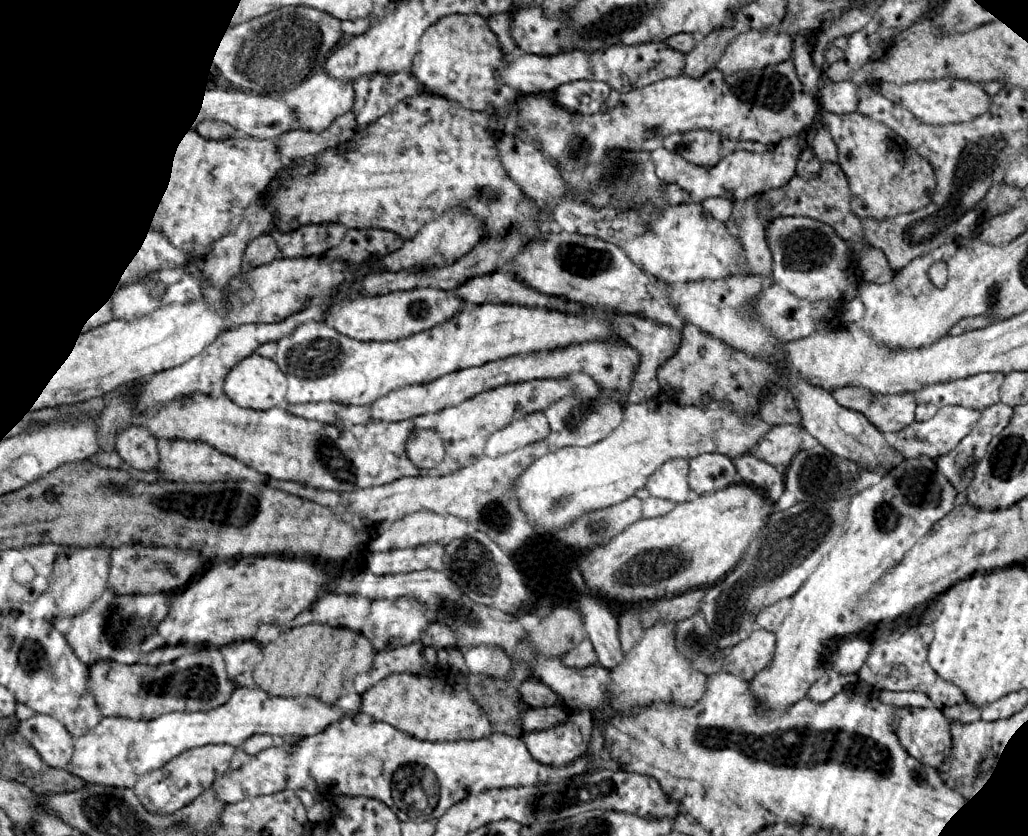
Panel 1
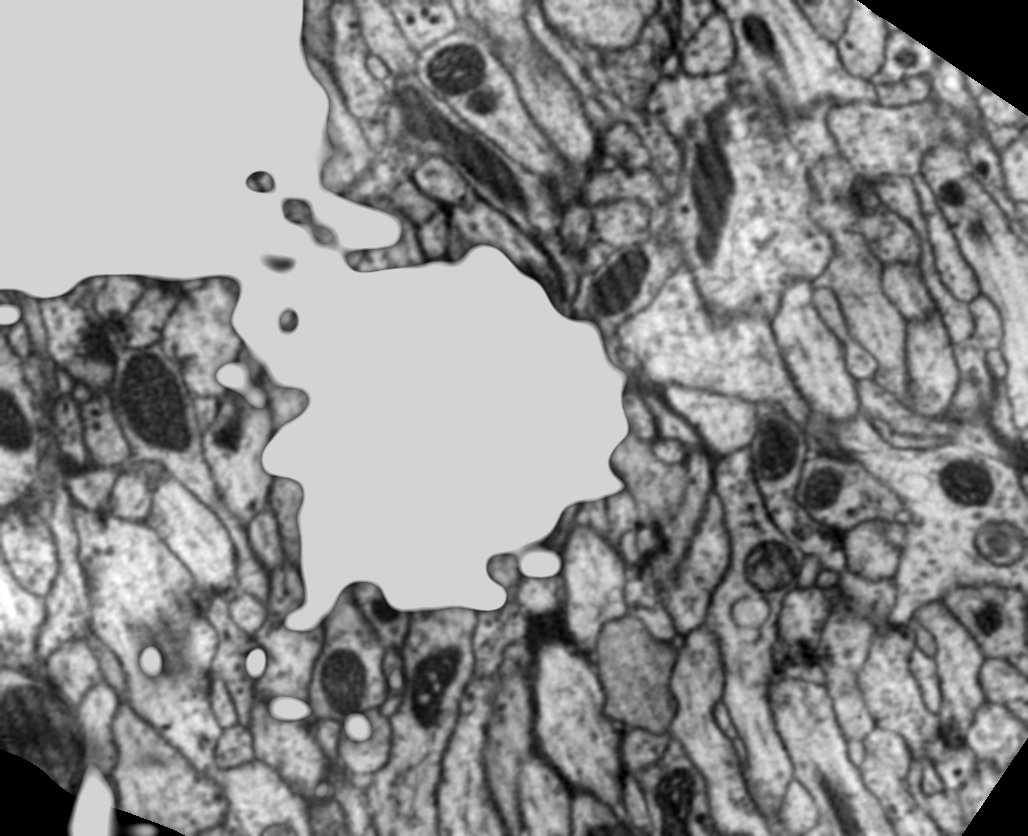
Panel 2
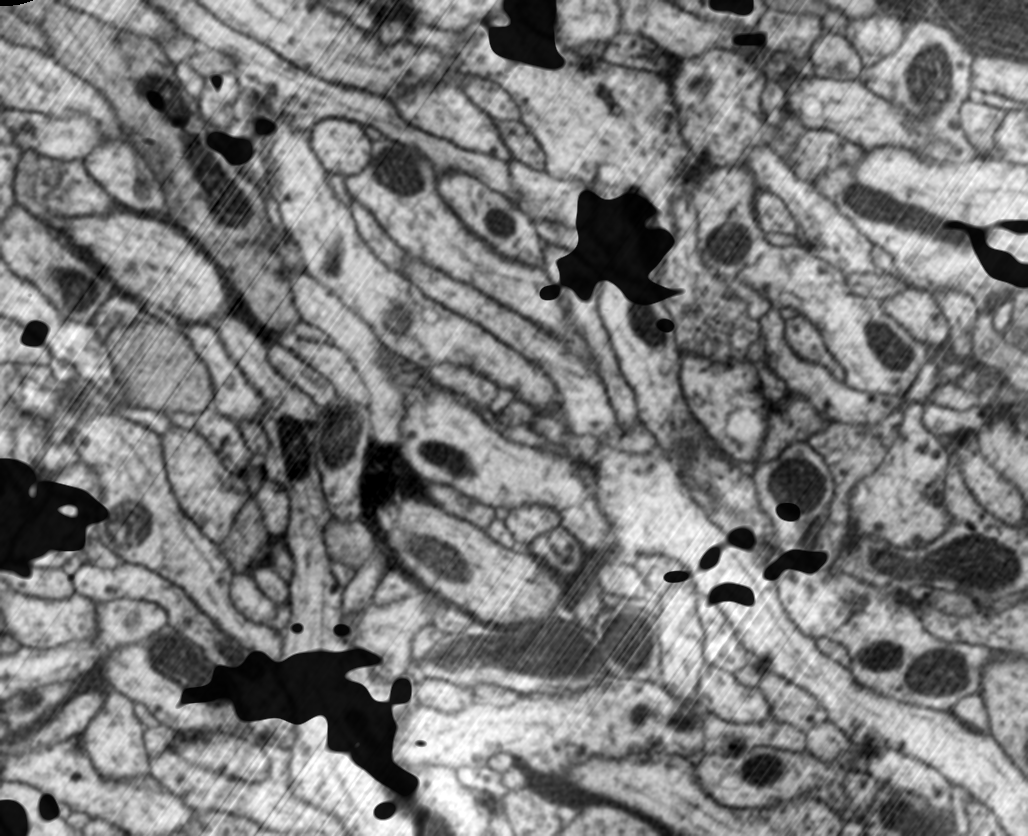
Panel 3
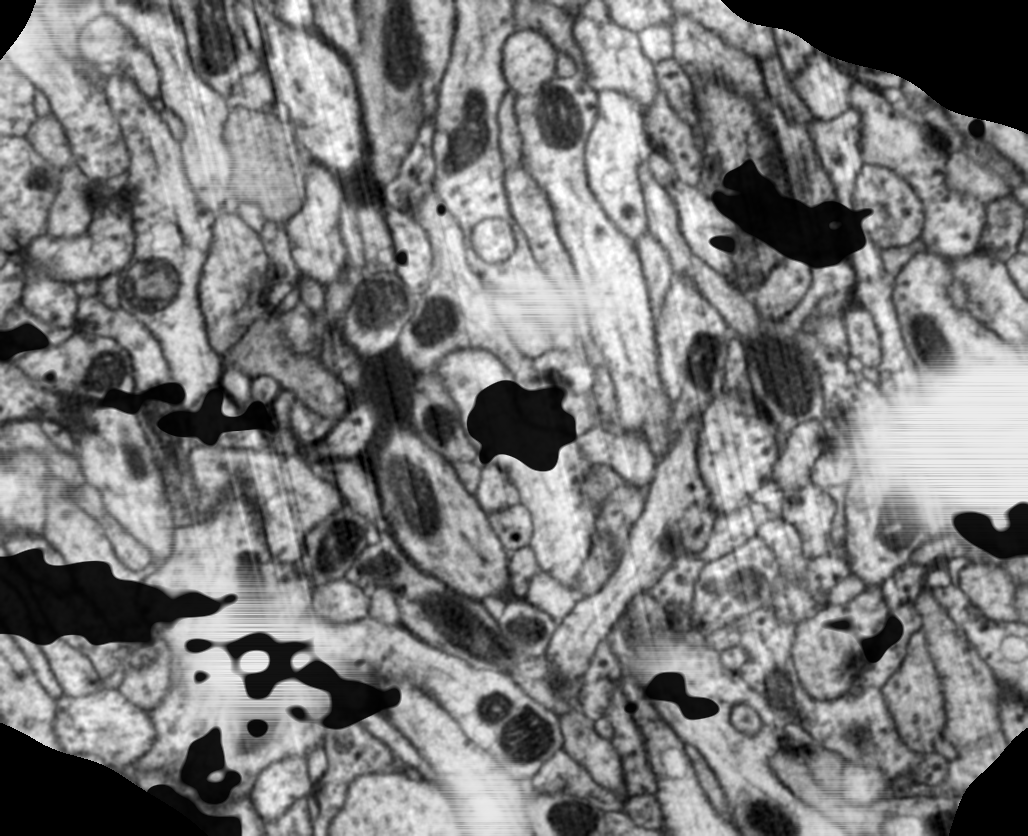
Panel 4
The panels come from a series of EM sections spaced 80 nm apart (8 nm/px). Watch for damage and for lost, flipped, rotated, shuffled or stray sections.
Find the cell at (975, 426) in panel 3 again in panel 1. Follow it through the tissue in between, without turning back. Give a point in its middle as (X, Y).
(840, 98)

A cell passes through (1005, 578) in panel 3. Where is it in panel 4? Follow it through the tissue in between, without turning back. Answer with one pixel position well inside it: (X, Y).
(857, 728)

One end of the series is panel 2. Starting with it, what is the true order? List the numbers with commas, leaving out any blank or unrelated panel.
2, 4, 1, 3

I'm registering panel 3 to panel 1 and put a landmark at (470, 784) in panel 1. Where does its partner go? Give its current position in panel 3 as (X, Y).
(168, 563)

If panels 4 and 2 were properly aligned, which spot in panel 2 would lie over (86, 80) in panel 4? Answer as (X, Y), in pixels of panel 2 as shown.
(808, 778)

